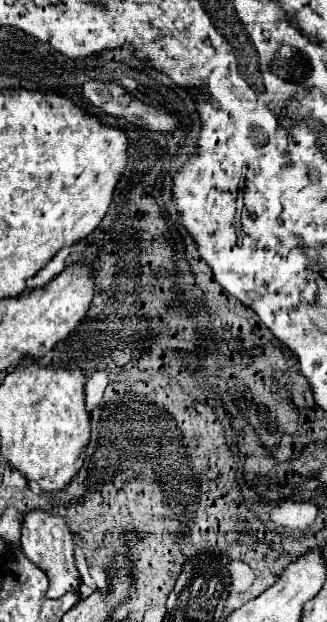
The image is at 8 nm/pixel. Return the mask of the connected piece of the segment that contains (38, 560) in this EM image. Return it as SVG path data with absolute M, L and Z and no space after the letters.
M29 511L21 521L21 549L23 553L49 577L47 595L61 597L69 591L77 591L79 587L79 571L73 559L73 533L63 517L51 515L47 511Z

